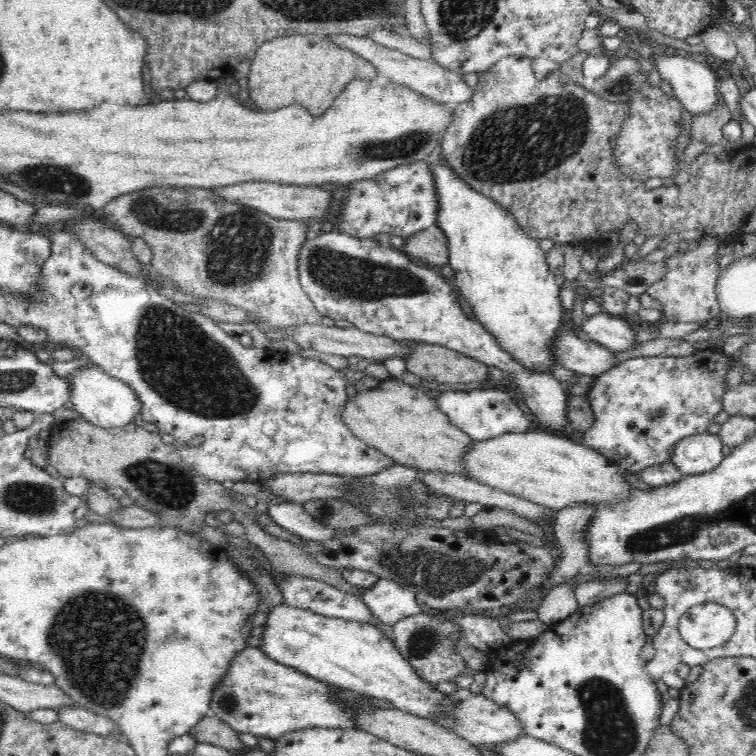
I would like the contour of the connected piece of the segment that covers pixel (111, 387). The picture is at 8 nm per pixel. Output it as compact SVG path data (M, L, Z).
M87 364L71 372L68 377L70 378L70 399L74 404L74 410L96 427L124 428L128 424L134 424L136 416L141 416L142 404L134 390L124 382L106 374L98 365Z

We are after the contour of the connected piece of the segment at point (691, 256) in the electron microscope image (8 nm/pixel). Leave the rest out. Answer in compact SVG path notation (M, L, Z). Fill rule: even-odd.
M703 236L698 244L686 251L678 251L674 256L666 258L666 276L652 284L647 293L661 302L663 309L662 321L676 323L706 322L716 318L721 308L717 299L716 285L721 268L718 264L716 251L722 240L714 236Z

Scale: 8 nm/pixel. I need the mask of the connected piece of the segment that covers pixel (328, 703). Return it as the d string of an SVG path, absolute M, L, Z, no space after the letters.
M246 647L232 657L228 672L215 686L209 706L210 714L216 715L237 732L271 738L273 741L285 735L286 732L310 727L360 729L353 721L353 712L337 700L337 692L340 689L342 688L316 680L303 672L275 662L272 658L268 658L259 647Z

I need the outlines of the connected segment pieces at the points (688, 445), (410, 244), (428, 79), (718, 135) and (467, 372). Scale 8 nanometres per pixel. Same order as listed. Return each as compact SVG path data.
M709 433L680 439L672 454L672 464L684 475L710 472L724 460L723 446L718 435Z
M437 225L425 228L404 240L404 250L410 256L421 261L434 264L434 266L446 266L449 263L448 241L444 231Z
M346 33L326 36L334 45L346 48L371 62L377 68L379 74L387 76L390 81L405 85L435 102L440 102L444 105L450 103L456 106L472 98L474 89L465 83L463 74L444 68L434 60L428 61L406 56L406 54L402 54L398 50L391 50L382 46L382 44L376 44L369 37L361 38L360 36L350 36Z
M720 98L716 106L707 113L691 118L691 138L707 145L723 144L723 128L731 119L727 103Z
M414 344L404 359L409 372L428 382L440 384L490 382L487 364L440 345Z

